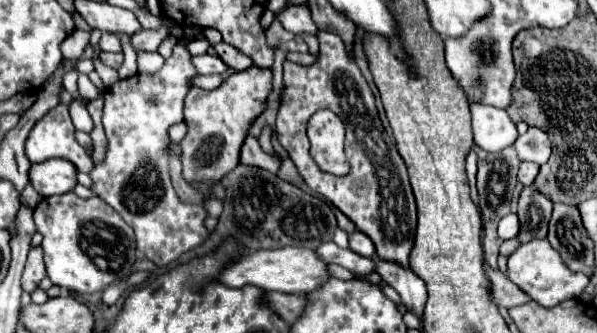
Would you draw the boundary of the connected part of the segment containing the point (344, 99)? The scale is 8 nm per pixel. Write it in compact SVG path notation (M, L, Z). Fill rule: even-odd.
M319 32L317 38L321 42L321 54L315 64L283 64L285 96L277 114L279 142L287 150L307 186L323 194L347 218L351 218L355 226L373 240L377 248L375 254L381 260L409 268L409 254L415 242L417 212L415 198L409 186L407 166L399 156L395 142L387 140L387 132L375 106L375 96L357 64L347 56L343 40L329 32ZM321 108L329 108L331 112L341 116L347 128L345 156L351 162L349 176L325 174L315 166L315 162L311 162L307 122L309 116Z

